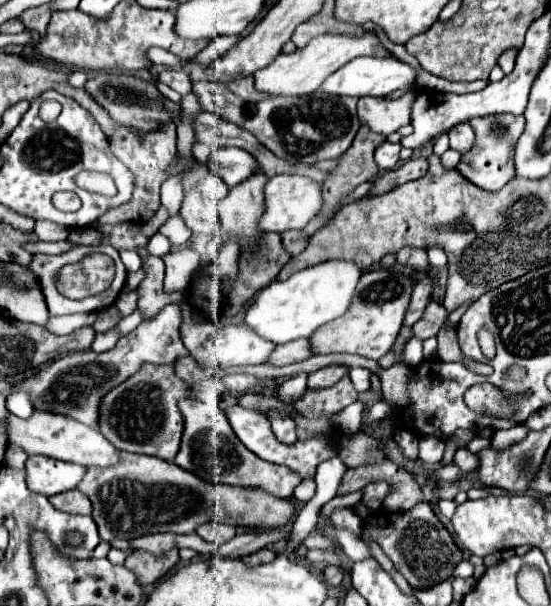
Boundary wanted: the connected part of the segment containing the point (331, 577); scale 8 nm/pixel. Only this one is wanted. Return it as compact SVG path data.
M326 566L322 570L322 578L330 584L330 586L338 586L342 582L342 568L338 566Z

